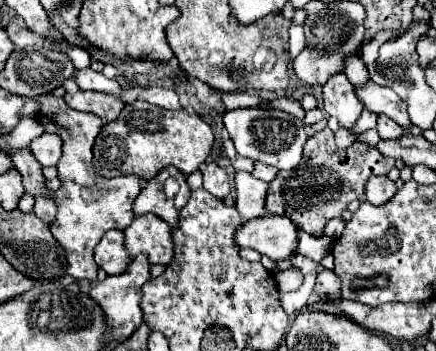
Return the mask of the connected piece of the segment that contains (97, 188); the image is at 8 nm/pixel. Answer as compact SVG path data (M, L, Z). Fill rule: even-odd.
M51 94L37 96L41 102L41 116L47 132L55 132L63 138L63 156L57 164L59 180L63 182L59 194L53 196L57 204L57 216L51 222L51 232L55 240L65 248L67 254L67 274L75 280L97 278L97 264L93 260L93 250L103 234L111 228L127 228L133 214L133 200L141 192L141 184L137 176L117 176L105 178L93 166L93 144L103 126L103 122L95 114L83 114L65 104L63 98L55 98Z

